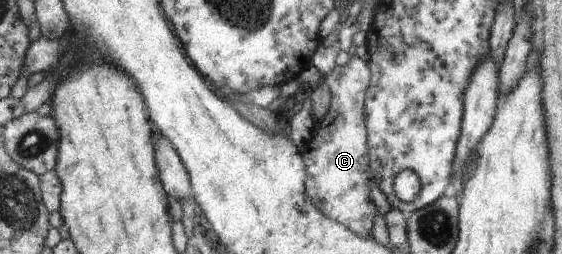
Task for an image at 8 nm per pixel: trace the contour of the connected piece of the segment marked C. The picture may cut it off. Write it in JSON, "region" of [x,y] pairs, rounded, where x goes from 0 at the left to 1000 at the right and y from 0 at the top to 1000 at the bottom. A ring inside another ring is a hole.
{"region":[[[628,205],[616,252],[598,256],[575,299],[573,323],[589,354],[589,421],[573,469],[577,504],[555,520],[544,591],[536,598],[546,677],[543,752],[555,803],[584,858],[648,937],[662,933],[660,898],[671,831],[658,780],[665,701],[648,465],[648,398],[658,311],[657,252]]]}

